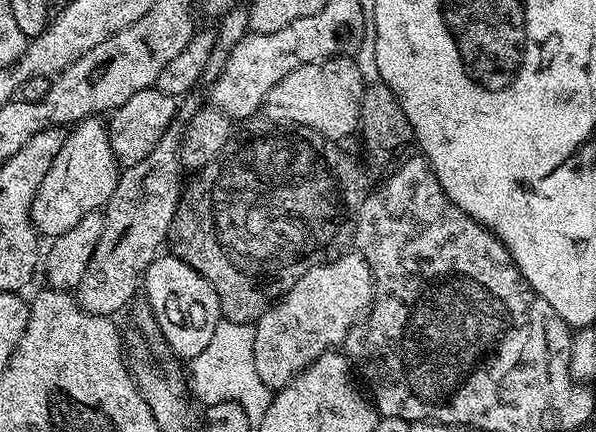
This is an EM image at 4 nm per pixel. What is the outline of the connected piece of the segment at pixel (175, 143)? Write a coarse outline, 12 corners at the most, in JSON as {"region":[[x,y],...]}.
{"region":[[181,123],[104,205],[80,278],[83,312],[113,317],[163,251],[184,187]]}

